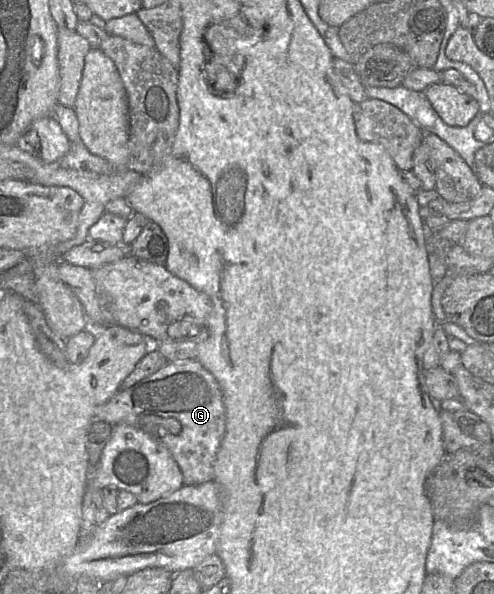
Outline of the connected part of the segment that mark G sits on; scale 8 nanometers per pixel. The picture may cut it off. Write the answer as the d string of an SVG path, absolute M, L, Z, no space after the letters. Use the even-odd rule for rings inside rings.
M195 359L168 362L132 387L119 390L105 404L95 409L94 420L101 420L110 425L127 424L156 438L171 453L177 463L183 476L184 485L200 485L214 480L214 462L225 433L225 406L219 383ZM168 417L174 418L180 423L181 428L177 434L169 433L168 429L160 425L162 422L167 422Z

